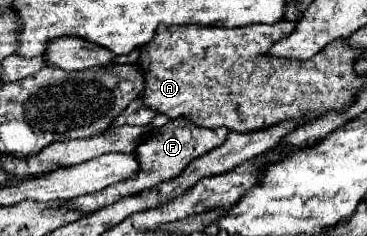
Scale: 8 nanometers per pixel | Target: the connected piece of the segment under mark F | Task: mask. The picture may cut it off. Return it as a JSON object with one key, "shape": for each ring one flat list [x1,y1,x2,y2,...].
{"shape":[[177,117,177,119,171,119,169,123,165,123,163,127,159,129,153,129,153,137,149,137,149,141,143,141,135,153,137,153,137,159,139,159,139,171,133,179,127,179,127,181,121,181,121,183,113,183,109,185,107,189,101,189,97,193,89,193,89,195,81,195,81,197,75,197,75,199,69,199,65,201,67,207,71,209,79,209,79,211,97,211,105,205,111,205,115,201,119,201,121,197,125,195,135,195,135,193,141,193,145,189,151,189,163,181,169,181,173,177,177,177,187,165,189,161,193,161,195,157,199,155,205,155,207,151,211,151,213,147,219,147,221,143,225,143,229,131,213,131,213,129,203,129,203,127,197,127,193,125,191,121,183,119,183,117]]}

